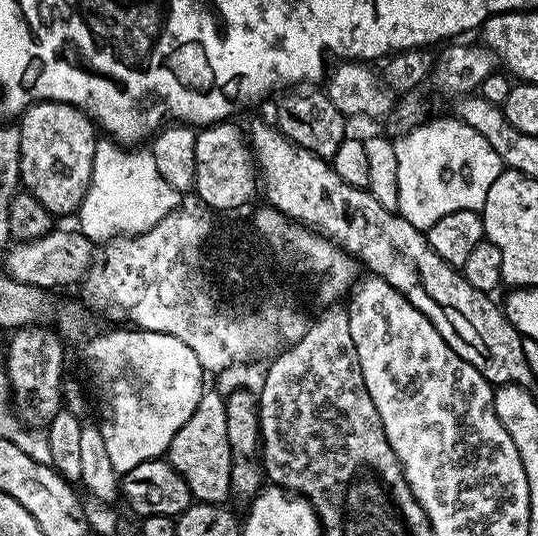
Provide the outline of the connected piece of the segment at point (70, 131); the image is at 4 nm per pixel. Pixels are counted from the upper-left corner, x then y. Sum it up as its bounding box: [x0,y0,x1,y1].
[19,101,98,214]

